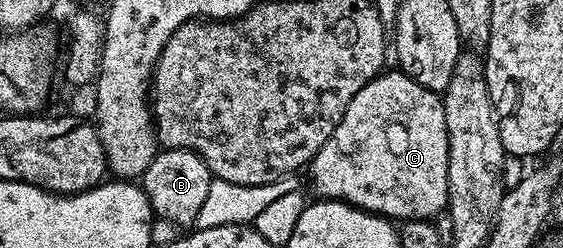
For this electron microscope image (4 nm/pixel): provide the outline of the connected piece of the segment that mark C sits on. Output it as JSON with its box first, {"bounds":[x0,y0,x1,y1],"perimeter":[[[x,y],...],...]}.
{"bounds":[309,70,449,222],"perimeter":[[[402,70],[384,71],[375,76],[353,94],[353,102],[345,106],[345,114],[341,122],[337,122],[337,130],[317,150],[317,154],[312,158],[309,165],[311,172],[311,184],[315,187],[315,196],[325,200],[342,200],[344,204],[351,204],[354,208],[361,208],[364,212],[373,212],[376,216],[385,216],[395,222],[405,220],[431,220],[435,215],[442,213],[447,206],[447,163],[449,162],[449,146],[447,145],[447,127],[445,126],[445,110],[440,93],[431,92],[425,86],[413,82]]]}

